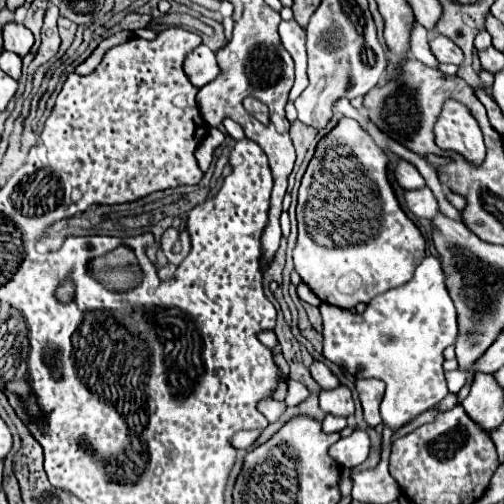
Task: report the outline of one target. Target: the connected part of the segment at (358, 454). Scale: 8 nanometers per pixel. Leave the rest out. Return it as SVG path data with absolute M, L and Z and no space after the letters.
M355 429L349 437L341 437L335 445L331 445L329 455L335 459L341 467L355 467L361 465L369 455L369 437L365 431Z

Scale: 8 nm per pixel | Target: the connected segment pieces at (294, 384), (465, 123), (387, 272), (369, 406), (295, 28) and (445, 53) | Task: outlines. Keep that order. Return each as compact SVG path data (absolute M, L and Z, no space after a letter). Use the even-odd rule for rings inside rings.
M289 381L289 395L287 395L287 399L285 399L285 403L287 403L289 407L295 407L295 405L303 403L307 397L309 397L309 391L307 391L307 387L305 387L303 383L299 383L299 381Z
M453 99L443 105L441 117L435 123L435 141L439 147L457 151L477 165L486 155L477 121L471 117L465 105L459 105Z
M341 117L315 147L313 159L309 161L299 187L297 223L299 237L293 249L295 271L323 303L341 309L353 309L357 303L369 303L373 297L411 281L415 267L425 257L425 239L419 227L401 209L391 185L387 153L355 119L349 117ZM353 205L359 205L365 213L353 213Z
M357 379L355 389L359 393L361 405L363 405L363 417L371 427L377 427L381 423L379 417L379 403L383 399L383 381L379 379Z
M281 21L278 32L283 41L283 47L287 49L293 61L295 61L295 85L289 93L289 99L295 101L301 91L309 85L307 81L307 31L297 21Z
M437 35L435 39L431 39L431 51L435 53L435 57L439 59L439 63L453 63L453 65L461 65L463 63L463 51L459 49L459 45L455 45L451 39Z

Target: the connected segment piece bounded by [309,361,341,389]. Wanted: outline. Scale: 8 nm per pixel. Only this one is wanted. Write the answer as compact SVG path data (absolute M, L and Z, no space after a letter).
M313 361L313 365L309 367L309 371L311 371L313 379L315 379L323 389L335 389L337 385L341 385L339 379L337 379L337 377L329 371L329 367L323 365L321 361Z

